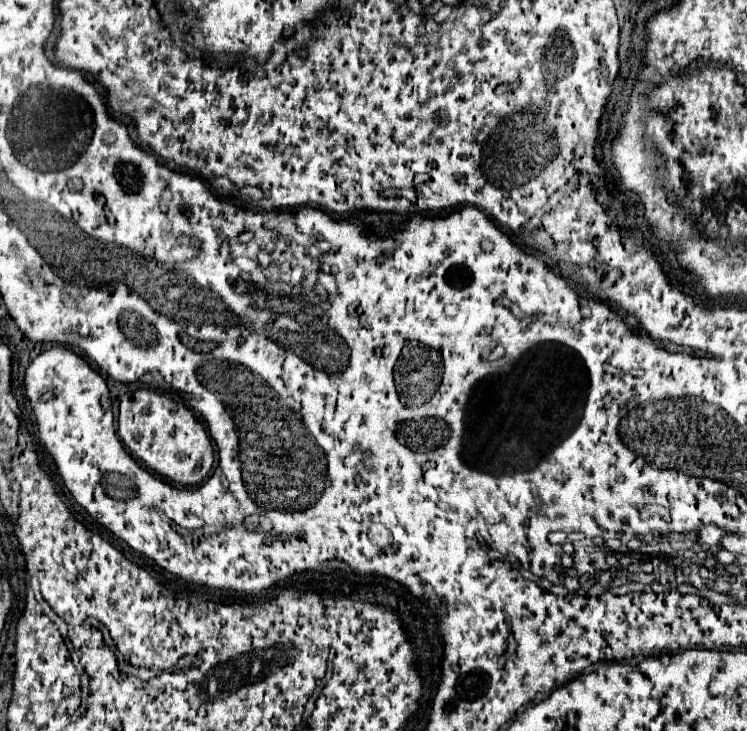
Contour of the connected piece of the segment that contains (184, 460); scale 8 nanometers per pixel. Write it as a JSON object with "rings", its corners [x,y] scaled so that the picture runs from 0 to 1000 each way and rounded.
{"rings":[[[181,532],[162,543],[157,590],[178,625],[224,658],[245,666],[269,663],[288,633],[280,595],[258,562],[202,532]]]}

